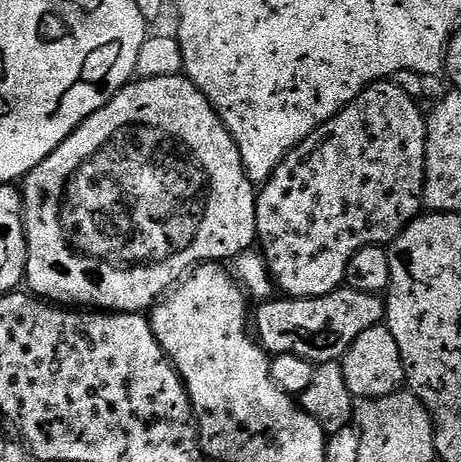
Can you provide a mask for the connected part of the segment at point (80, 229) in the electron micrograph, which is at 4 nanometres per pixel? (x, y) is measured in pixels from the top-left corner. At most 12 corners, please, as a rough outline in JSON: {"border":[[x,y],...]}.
{"border":[[182,74],[131,81],[20,186],[31,295],[136,314],[255,245]]}

